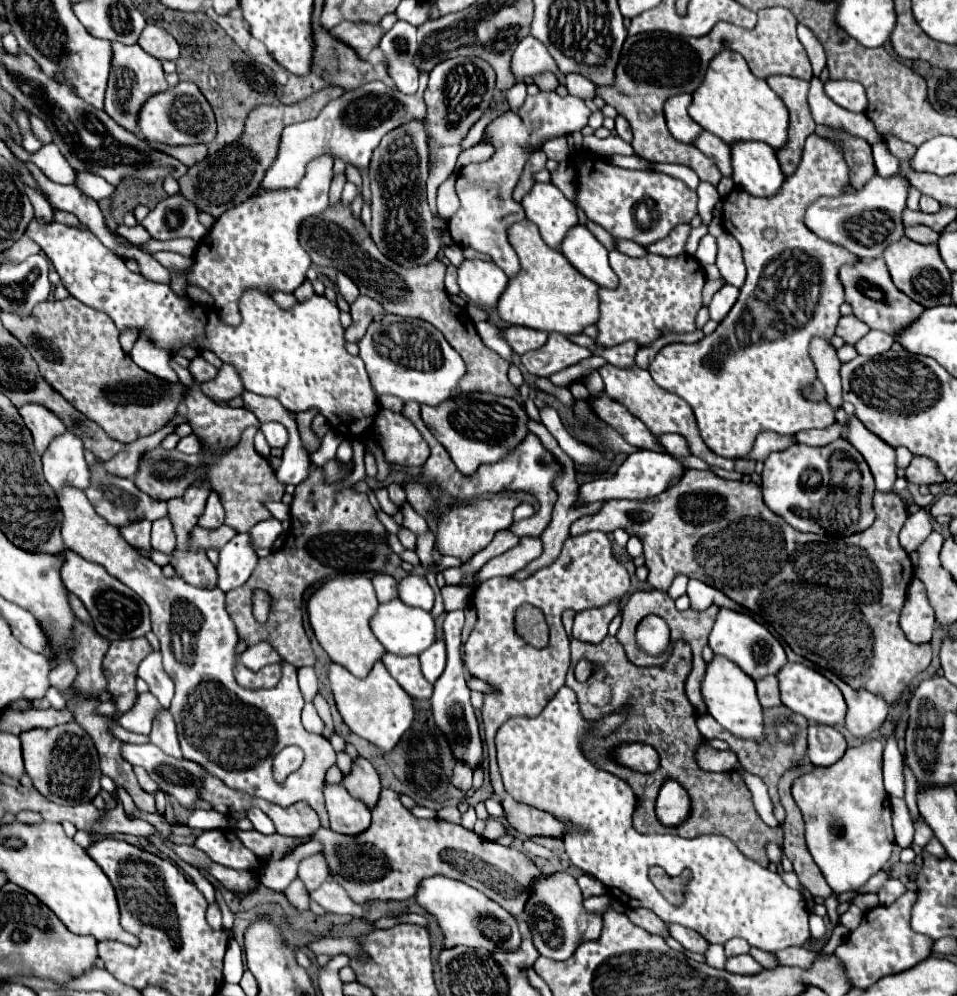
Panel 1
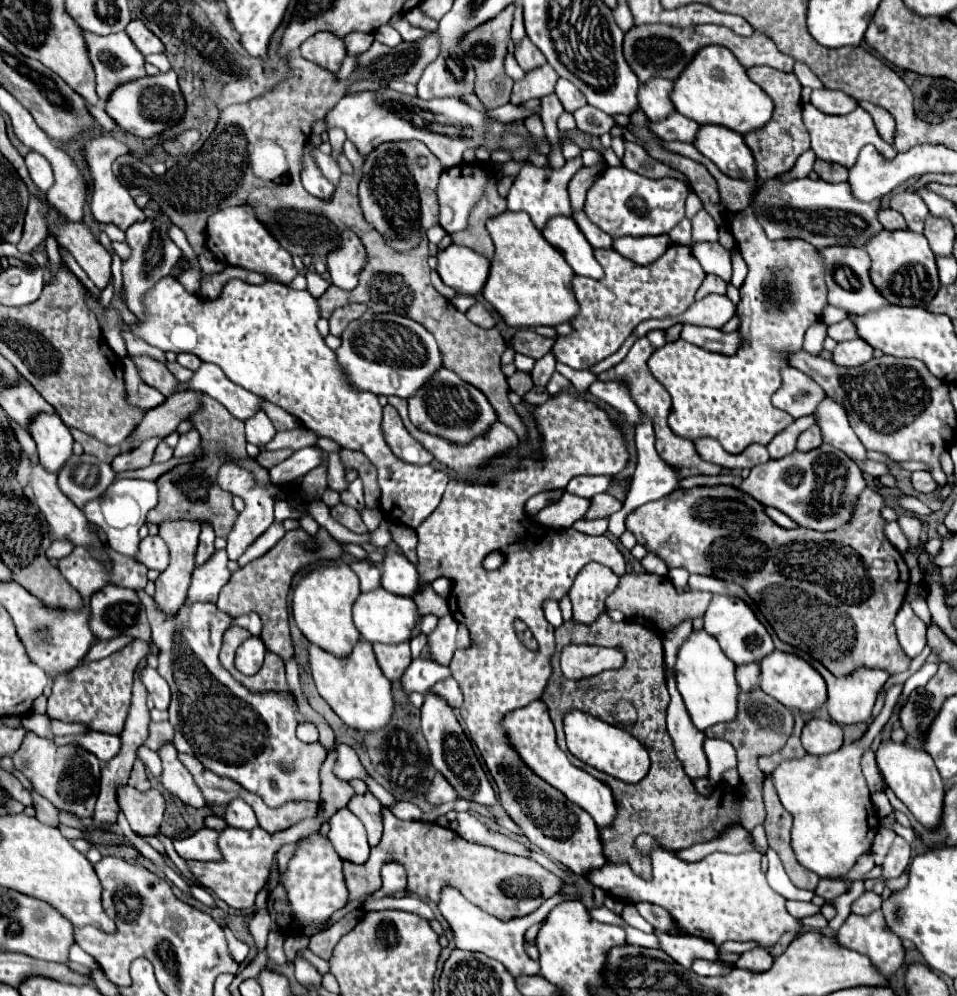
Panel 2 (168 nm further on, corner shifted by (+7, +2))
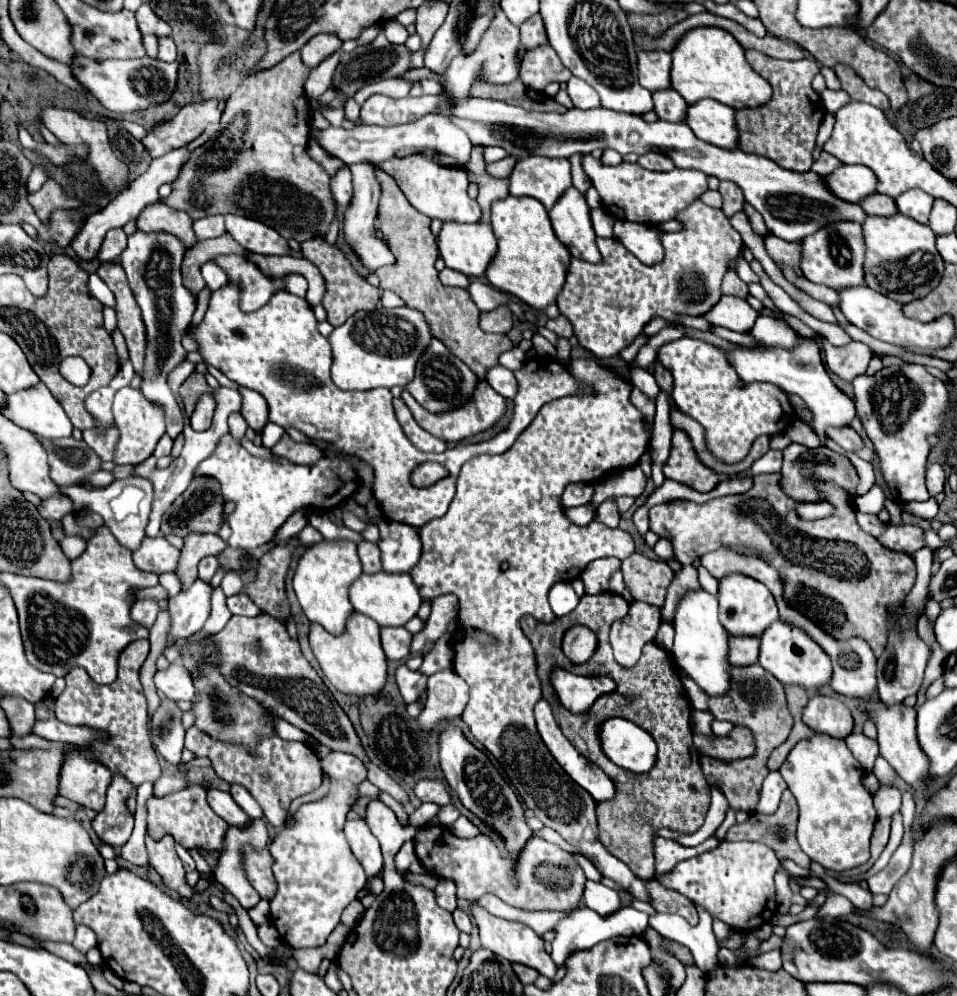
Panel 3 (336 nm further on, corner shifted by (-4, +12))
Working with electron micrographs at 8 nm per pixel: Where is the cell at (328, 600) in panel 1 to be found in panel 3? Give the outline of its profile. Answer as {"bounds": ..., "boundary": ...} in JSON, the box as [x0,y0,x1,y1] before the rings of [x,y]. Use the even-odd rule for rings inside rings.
{"bounds":[293,541,363,635],"boundary":[[[321,541],[311,545],[299,559],[293,577],[293,589],[303,607],[303,613],[311,623],[323,625],[329,633],[341,635],[347,627],[347,619],[355,613],[349,601],[349,587],[363,575],[361,561],[357,557],[357,545],[351,541]]]}

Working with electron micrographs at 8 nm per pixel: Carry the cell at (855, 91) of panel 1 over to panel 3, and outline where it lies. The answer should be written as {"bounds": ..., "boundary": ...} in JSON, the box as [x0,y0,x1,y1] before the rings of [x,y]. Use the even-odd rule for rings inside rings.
{"bounds":[821,89,851,113],"boundary":[[[825,89],[825,91],[821,93],[821,101],[823,101],[823,105],[825,105],[825,109],[827,109],[829,113],[835,113],[835,111],[839,111],[841,107],[845,107],[845,105],[851,101],[851,97],[849,97],[845,91]]]}

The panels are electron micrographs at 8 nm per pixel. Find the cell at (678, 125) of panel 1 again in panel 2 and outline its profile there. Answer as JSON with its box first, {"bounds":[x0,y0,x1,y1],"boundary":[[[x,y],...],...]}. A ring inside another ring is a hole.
{"bounds":[638,77,674,121],"boundary":[[[656,77],[656,79],[648,79],[648,83],[640,83],[638,103],[648,119],[660,121],[674,111],[674,105],[670,101],[670,91],[672,91],[672,81],[664,77]]]}

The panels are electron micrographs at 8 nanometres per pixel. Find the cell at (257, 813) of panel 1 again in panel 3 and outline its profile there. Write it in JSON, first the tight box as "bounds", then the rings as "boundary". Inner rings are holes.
{"bounds":[231,785,263,819],"boundary":[[[231,785],[231,797],[235,799],[235,803],[237,803],[251,819],[263,817],[261,805],[255,801],[255,797],[253,797],[243,785]]]}

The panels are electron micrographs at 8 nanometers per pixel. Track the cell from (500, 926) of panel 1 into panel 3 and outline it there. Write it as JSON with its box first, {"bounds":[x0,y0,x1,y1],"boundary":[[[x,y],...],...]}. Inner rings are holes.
{"bounds":[469,901,557,977],"boundary":[[[469,901],[469,907],[471,907],[473,919],[475,919],[477,927],[479,927],[481,947],[491,949],[497,957],[509,959],[511,963],[529,965],[529,967],[537,969],[541,975],[545,975],[545,977],[555,977],[557,965],[551,961],[551,955],[543,949],[543,939],[539,939],[539,935],[537,935],[531,927],[527,927],[527,925],[523,925],[523,923],[517,923],[517,921],[509,921],[509,919],[495,917],[495,915],[491,915],[487,909],[483,909],[477,901]]]}

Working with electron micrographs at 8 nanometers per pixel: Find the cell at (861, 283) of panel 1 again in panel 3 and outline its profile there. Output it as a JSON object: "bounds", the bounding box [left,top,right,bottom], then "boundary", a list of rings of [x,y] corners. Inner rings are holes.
{"bounds":[801,221,865,291],"boundary":[[[839,221],[837,225],[827,225],[827,229],[819,229],[819,233],[813,233],[811,237],[803,239],[801,271],[813,283],[827,285],[835,291],[853,285],[865,285],[863,263],[865,263],[865,241],[861,225],[855,225],[851,221]]]}

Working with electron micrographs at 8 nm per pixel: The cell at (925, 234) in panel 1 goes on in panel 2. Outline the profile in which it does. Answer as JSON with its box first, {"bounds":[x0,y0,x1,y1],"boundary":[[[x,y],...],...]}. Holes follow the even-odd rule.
{"bounds":[878,207,906,231],"boundary":[[[882,207],[882,209],[880,209],[878,219],[880,219],[880,225],[882,225],[884,229],[888,229],[888,231],[904,229],[904,227],[906,227],[904,217],[902,217],[900,213],[896,213],[894,209],[890,209],[890,207]]]}

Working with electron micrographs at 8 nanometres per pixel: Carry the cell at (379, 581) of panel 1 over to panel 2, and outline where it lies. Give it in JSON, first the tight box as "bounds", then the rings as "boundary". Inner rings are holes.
{"bounds":[350,561,380,593],"boundary":[[[354,561],[354,563],[350,563],[350,567],[360,579],[360,591],[362,593],[380,587],[380,571],[376,565],[372,565],[368,561]]]}

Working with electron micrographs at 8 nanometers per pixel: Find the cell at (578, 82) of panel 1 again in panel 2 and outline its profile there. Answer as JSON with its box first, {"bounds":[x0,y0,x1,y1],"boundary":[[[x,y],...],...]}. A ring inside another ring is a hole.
{"bounds":[556,79,586,113],"boundary":[[[558,79],[558,83],[556,83],[556,95],[558,95],[558,99],[562,101],[562,105],[564,105],[564,109],[568,113],[574,113],[576,109],[586,105],[584,95],[580,95],[580,91],[572,83],[568,83],[564,79]]]}

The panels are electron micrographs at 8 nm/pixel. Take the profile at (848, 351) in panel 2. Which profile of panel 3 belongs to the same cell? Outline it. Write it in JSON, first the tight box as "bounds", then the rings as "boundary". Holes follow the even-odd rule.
{"bounds":[821,341,873,381],"boundary":[[[827,341],[821,343],[823,355],[825,355],[825,365],[829,371],[837,373],[845,381],[853,381],[853,377],[861,375],[867,371],[867,365],[873,357],[873,351],[869,345],[863,341],[851,341],[843,347],[835,347]]]}

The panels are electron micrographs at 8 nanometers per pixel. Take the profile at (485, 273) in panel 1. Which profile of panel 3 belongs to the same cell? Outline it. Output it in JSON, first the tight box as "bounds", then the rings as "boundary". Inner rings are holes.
{"bounds":[437,223,497,277],"boundary":[[[443,223],[437,247],[449,269],[483,277],[497,253],[497,239],[489,223]]]}

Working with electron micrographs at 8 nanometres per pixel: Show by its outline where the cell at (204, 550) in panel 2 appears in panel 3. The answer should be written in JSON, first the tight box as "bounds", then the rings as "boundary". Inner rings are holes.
{"bounds":[199,555,219,581],"boundary":[[[211,555],[211,557],[203,557],[201,563],[199,563],[199,577],[209,581],[213,577],[213,573],[217,571],[219,567],[219,557],[217,555]]]}

